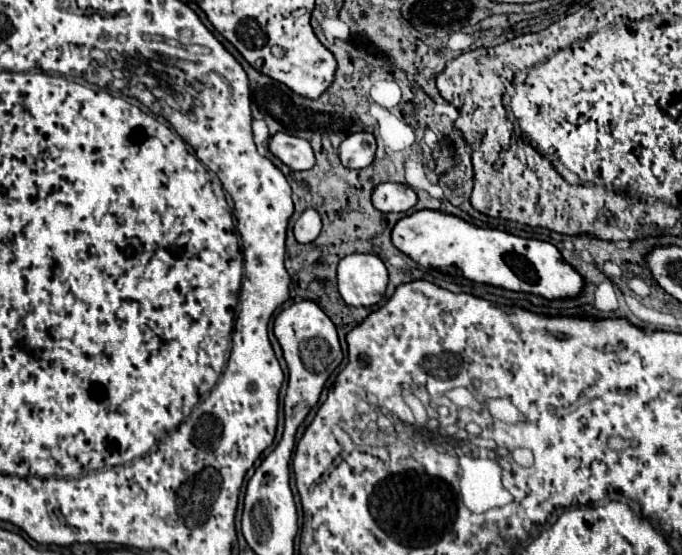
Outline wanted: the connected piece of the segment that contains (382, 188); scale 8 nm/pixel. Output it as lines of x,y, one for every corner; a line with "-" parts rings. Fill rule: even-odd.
379,183
373,193
371,193
371,201
375,205
375,209
383,211
383,213
401,213
411,209
417,203
417,195
409,185
403,183

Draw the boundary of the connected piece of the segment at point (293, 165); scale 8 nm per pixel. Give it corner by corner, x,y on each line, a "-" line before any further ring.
275,133
269,141
269,151
293,171
305,171
315,165
311,145
305,139
289,133

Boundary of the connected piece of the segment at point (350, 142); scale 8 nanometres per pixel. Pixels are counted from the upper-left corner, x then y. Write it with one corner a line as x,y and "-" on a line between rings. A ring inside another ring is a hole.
353,133
339,145
339,159
345,167
363,169
375,157
375,137
371,133

